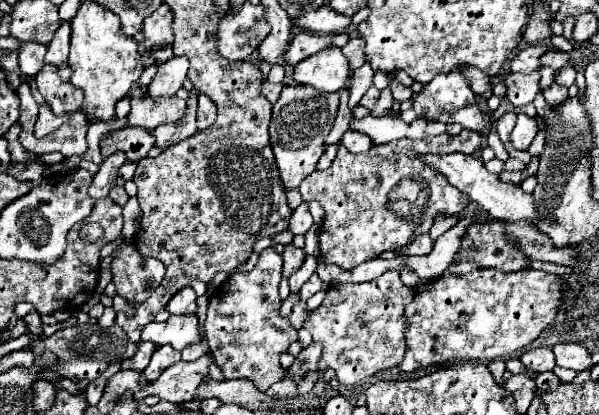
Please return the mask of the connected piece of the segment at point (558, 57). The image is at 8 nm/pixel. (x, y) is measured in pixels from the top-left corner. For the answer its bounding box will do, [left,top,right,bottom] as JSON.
[541,51,573,69]

